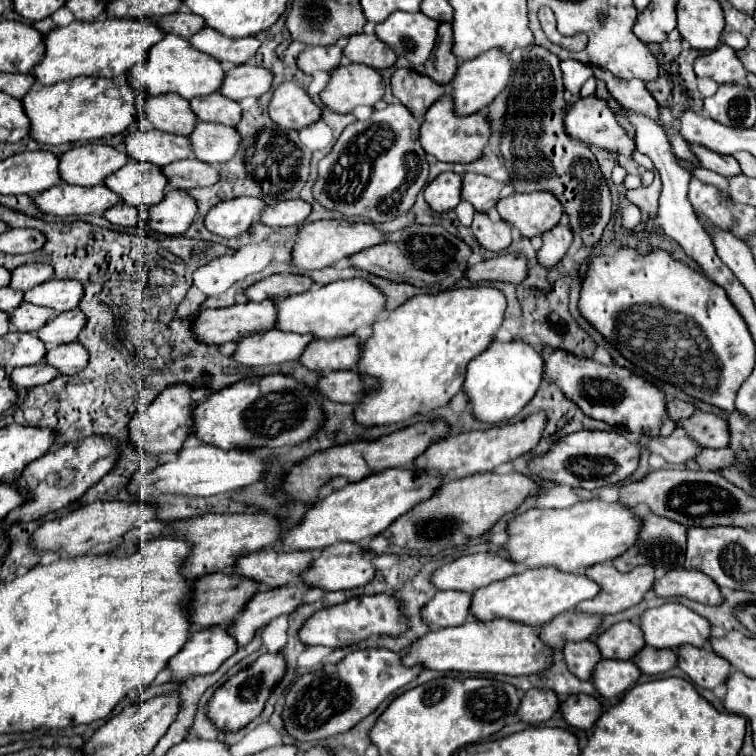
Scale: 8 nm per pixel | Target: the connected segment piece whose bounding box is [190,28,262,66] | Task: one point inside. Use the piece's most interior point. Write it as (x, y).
(236, 51)

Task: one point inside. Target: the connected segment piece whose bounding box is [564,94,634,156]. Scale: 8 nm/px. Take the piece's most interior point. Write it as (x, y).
(590, 119)

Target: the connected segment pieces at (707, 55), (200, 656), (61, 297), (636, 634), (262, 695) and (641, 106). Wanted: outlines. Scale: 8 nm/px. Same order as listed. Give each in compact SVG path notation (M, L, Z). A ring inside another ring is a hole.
M720 44L712 52L704 52L694 62L694 72L696 72L696 76L712 78L718 84L744 82L748 76L748 70L736 56L736 50L726 44Z
M228 626L194 632L184 648L170 660L172 680L186 680L192 676L216 672L220 664L236 652L238 644L228 632Z
M52 278L52 280L28 290L24 294L24 300L30 304L36 304L36 306L54 308L60 314L60 312L78 308L82 296L84 296L82 282L72 280L72 278L64 278L64 280Z
M618 622L598 636L596 646L604 658L628 660L634 658L646 646L646 642L640 626L632 622Z
M282 652L262 654L256 662L252 662L252 666L248 666L246 670L240 670L236 676L232 676L228 682L224 682L214 692L214 696L208 704L210 720L222 732L236 732L236 730L244 728L248 722L252 722L256 716L260 716L272 688L284 678L284 674L286 674L286 658L282 656Z
M594 66L594 76L606 82L606 88L610 90L610 94L620 100L620 104L634 112L634 114L642 114L648 116L650 120L654 120L656 124L662 126L660 120L660 108L658 102L652 98L652 94L646 90L646 84L640 80L620 80L616 76L612 76L610 72Z

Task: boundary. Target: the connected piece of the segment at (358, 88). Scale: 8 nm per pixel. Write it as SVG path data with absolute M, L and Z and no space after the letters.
M340 64L320 92L322 102L338 114L348 114L360 104L374 106L382 96L384 82L380 72L364 64Z

